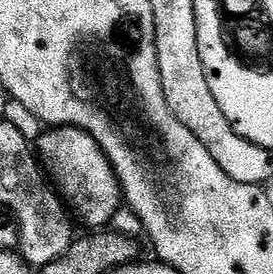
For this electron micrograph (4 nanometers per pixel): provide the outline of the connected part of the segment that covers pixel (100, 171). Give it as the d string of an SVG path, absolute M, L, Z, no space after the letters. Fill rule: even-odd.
M50 126L42 130L35 143L35 151L52 186L71 208L72 214L78 220L81 218L89 229L108 228L112 224L109 222L116 217L117 210L123 207L122 187L117 172L109 164L109 158L95 137L78 127Z

